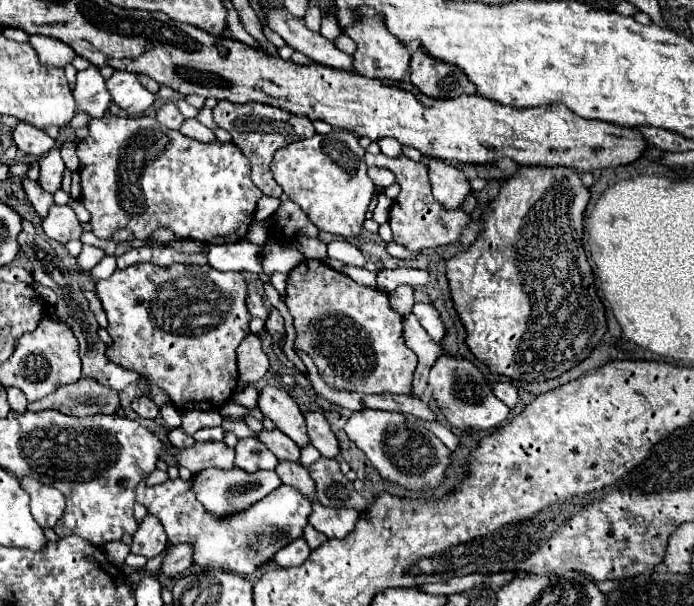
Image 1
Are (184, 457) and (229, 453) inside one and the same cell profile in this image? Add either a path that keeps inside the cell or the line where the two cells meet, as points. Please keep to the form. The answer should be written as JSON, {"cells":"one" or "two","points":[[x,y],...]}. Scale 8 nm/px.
{"cells":"one","points":[[220,453]]}

